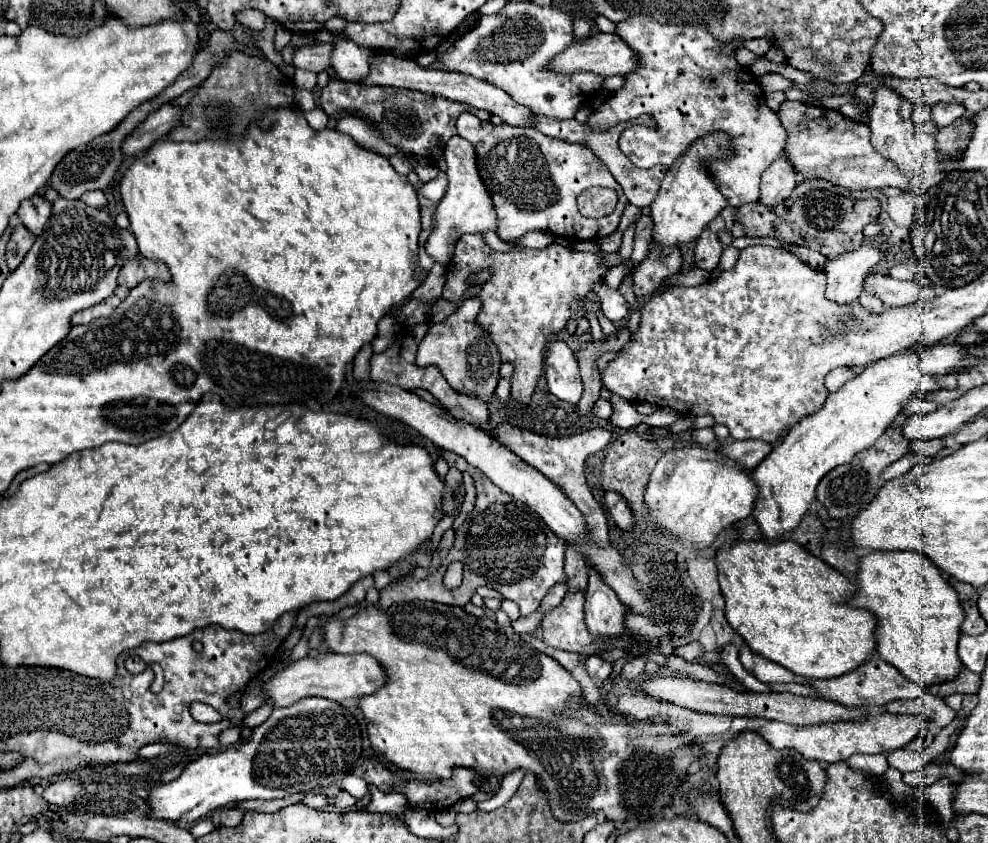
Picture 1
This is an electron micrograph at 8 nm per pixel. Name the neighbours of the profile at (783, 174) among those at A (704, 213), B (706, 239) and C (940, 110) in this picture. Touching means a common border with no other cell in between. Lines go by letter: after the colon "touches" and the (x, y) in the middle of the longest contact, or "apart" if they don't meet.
A: apart
B: apart
C: apart

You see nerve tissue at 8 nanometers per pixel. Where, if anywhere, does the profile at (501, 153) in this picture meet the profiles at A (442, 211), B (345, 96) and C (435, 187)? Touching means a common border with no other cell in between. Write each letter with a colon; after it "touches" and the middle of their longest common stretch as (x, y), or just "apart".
A: touches (480, 179)
B: touches (469, 113)
C: apart

